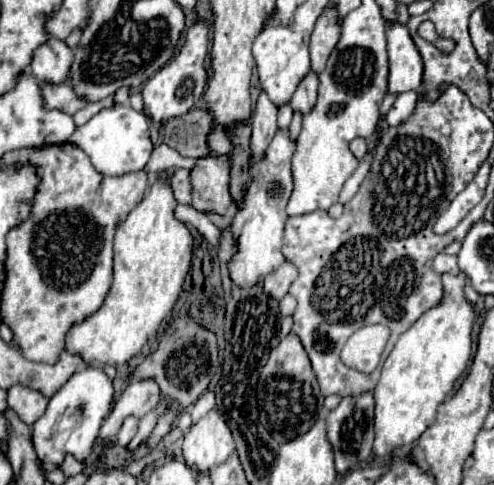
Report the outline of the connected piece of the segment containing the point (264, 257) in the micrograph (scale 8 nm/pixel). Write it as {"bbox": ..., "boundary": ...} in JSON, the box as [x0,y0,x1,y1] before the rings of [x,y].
{"bbox":[228,128,296,288],"boundary":[[[280,128],[268,146],[266,154],[252,166],[252,184],[246,190],[246,198],[242,208],[236,212],[232,222],[232,232],[238,242],[238,252],[228,264],[230,278],[246,288],[262,282],[262,278],[276,270],[284,262],[282,254],[282,236],[284,224],[288,220],[286,204],[292,196],[294,180],[292,180],[292,154],[296,152],[296,142],[290,138],[288,128]]]}

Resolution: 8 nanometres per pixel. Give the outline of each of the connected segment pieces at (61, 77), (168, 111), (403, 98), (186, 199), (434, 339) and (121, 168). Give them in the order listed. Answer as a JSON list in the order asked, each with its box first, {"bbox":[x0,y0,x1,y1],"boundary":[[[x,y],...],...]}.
[{"bbox":[30,38,72,82],"boundary":[[[48,38],[34,50],[30,70],[40,82],[64,82],[72,64],[72,48],[58,38]]]},{"bbox":[142,18,208,122],"boundary":[[[198,18],[192,22],[192,26],[186,26],[184,44],[180,46],[178,56],[174,56],[144,84],[144,90],[142,90],[144,110],[150,114],[152,120],[166,122],[170,118],[182,116],[202,100],[206,90],[206,80],[208,80],[208,74],[204,68],[206,56],[208,56],[208,22],[204,18]]]},{"bbox":[386,90,418,126],"boundary":[[[408,90],[404,94],[400,94],[394,102],[394,106],[390,108],[390,112],[386,114],[386,122],[390,126],[398,126],[404,118],[408,118],[416,106],[416,98],[418,98],[418,92],[416,90]]]},{"bbox":[170,170,192,205],"boundary":[[[178,170],[170,178],[170,182],[172,182],[174,197],[178,203],[191,205],[192,184],[190,184],[190,172],[188,170]]]},{"bbox":[374,274,474,456],"boundary":[[[466,274],[442,278],[442,300],[424,312],[412,328],[408,328],[394,344],[382,366],[382,376],[374,388],[376,400],[376,440],[374,454],[390,456],[396,448],[416,442],[422,432],[436,420],[438,406],[452,392],[454,382],[464,374],[472,354],[472,324],[474,306],[464,296]]]},{"bbox":[68,104,154,176],"boundary":[[[114,104],[110,108],[104,108],[96,116],[92,116],[84,126],[76,126],[68,142],[84,150],[90,156],[94,168],[104,176],[120,176],[120,174],[142,170],[150,160],[154,148],[150,140],[148,116],[124,104]]]}]

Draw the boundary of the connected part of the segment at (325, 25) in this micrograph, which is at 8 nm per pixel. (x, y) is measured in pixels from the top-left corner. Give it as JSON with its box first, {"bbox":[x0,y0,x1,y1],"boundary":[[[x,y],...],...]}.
{"bbox":[310,6,342,74],"boundary":[[[326,6],[316,22],[310,40],[310,60],[312,60],[312,70],[316,74],[324,70],[328,54],[334,50],[336,42],[340,40],[340,30],[342,26],[336,26],[336,22],[332,22],[332,14],[328,14],[328,6]]]}

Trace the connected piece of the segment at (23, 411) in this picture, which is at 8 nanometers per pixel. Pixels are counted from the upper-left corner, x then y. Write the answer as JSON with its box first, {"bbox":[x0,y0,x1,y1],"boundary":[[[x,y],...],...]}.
{"bbox":[8,386,48,426],"boundary":[[[12,386],[8,390],[10,410],[14,410],[16,416],[28,426],[32,426],[44,414],[46,404],[48,404],[48,400],[36,390],[30,390],[24,386]]]}

